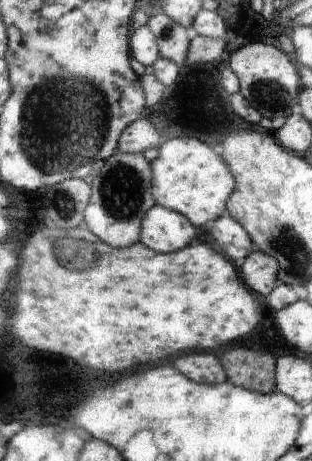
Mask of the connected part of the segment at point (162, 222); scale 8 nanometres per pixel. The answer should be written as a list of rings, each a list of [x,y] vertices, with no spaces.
[[[157,204],[146,216],[142,232],[142,242],[158,252],[174,254],[190,246],[198,230],[187,216]]]

